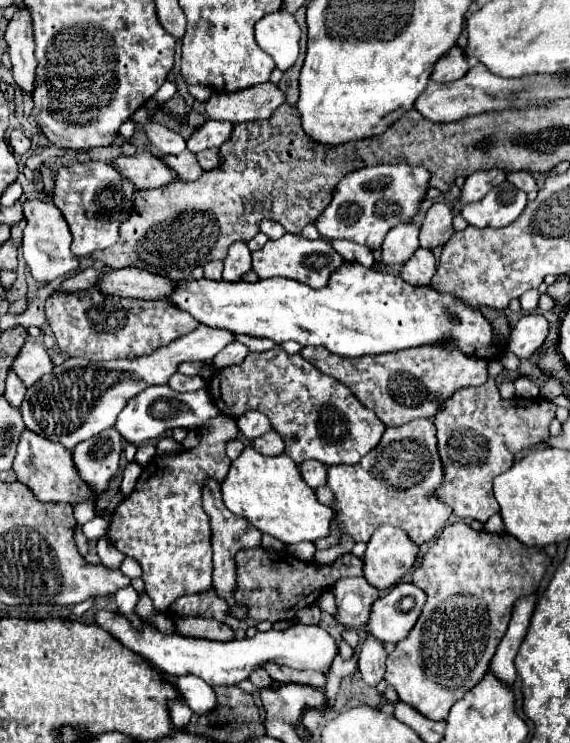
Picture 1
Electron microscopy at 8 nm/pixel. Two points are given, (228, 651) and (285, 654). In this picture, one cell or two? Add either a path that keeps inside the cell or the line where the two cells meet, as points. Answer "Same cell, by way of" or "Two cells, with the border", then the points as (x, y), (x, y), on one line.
Same cell, by way of (257, 651)

